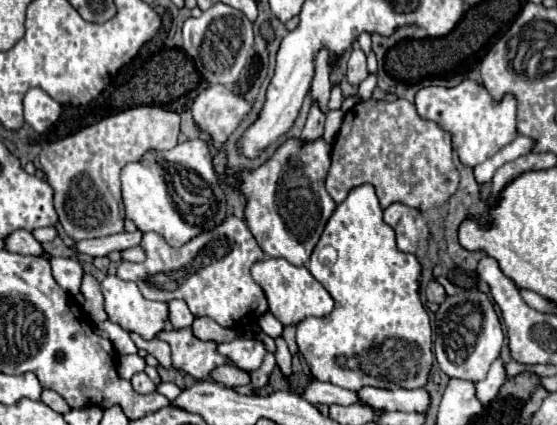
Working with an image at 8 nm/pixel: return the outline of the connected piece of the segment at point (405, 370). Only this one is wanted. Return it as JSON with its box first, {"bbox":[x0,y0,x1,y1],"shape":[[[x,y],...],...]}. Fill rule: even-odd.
{"bbox":[296,186,434,390],"shape":[[[358,186],[342,204],[336,206],[312,252],[308,270],[334,298],[334,310],[328,316],[308,317],[296,324],[296,344],[310,366],[312,378],[342,386],[346,390],[360,390],[360,386],[412,390],[422,388],[428,382],[434,356],[430,318],[418,296],[418,276],[422,268],[416,256],[404,254],[396,248],[396,234],[392,234],[392,228],[382,220],[382,208],[378,204],[374,186]],[[324,246],[332,246],[338,252],[338,258],[332,266],[318,262],[318,252]]]}

